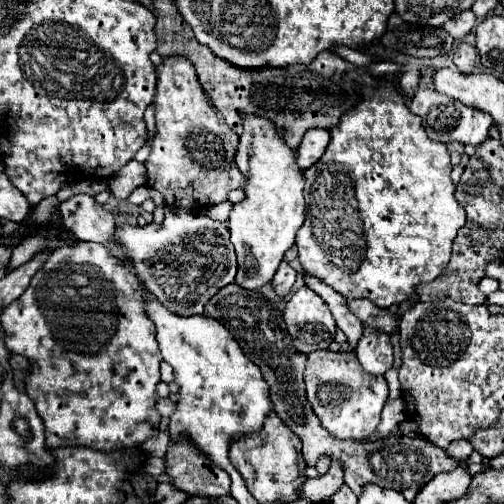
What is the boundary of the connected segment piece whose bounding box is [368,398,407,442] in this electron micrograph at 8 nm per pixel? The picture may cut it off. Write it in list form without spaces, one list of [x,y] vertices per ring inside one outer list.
[[[397,398],[397,400],[387,400],[385,408],[383,408],[383,418],[381,418],[381,426],[377,428],[377,432],[372,434],[368,439],[369,441],[383,440],[387,438],[399,422],[403,422],[407,418],[405,414],[405,402],[403,398]]]

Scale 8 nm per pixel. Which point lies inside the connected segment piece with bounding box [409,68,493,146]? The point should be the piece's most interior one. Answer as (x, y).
(445, 120)

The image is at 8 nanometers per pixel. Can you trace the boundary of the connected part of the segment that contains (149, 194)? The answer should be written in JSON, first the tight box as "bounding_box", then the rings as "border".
{"bounding_box":[129,186,165,206],"border":[[[139,186],[139,188],[135,188],[133,194],[129,196],[129,202],[131,202],[131,204],[143,204],[145,200],[153,200],[157,206],[165,206],[163,196],[161,196],[157,190],[149,190],[147,186]]]}

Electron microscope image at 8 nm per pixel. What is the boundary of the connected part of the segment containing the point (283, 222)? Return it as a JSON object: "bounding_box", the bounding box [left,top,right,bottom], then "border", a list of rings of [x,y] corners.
{"bounding_box":[227,114,305,290],"border":[[[253,114],[243,116],[235,164],[243,178],[247,178],[247,186],[241,186],[245,198],[233,204],[227,224],[239,262],[235,282],[247,290],[259,290],[263,284],[271,282],[283,254],[295,244],[295,234],[305,222],[303,170],[297,164],[297,150],[287,146],[277,126]]]}

